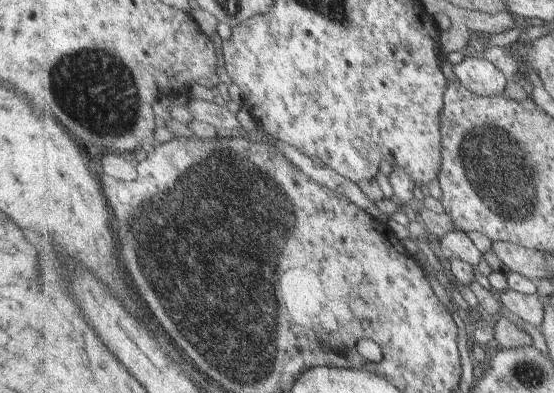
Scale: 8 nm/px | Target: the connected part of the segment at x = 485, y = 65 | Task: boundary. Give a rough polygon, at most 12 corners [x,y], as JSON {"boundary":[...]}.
{"boundary":[[481,55],[452,66],[477,96],[503,94],[509,80]]}

